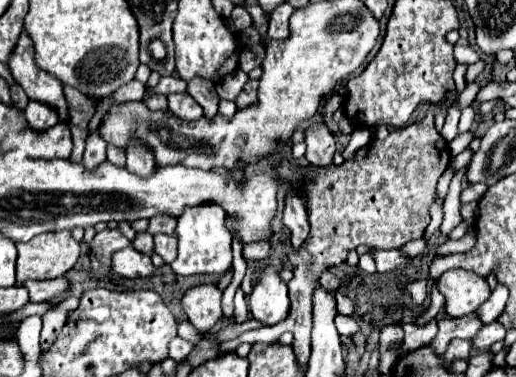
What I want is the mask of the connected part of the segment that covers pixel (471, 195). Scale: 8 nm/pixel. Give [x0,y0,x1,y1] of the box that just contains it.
[460,183,486,205]

